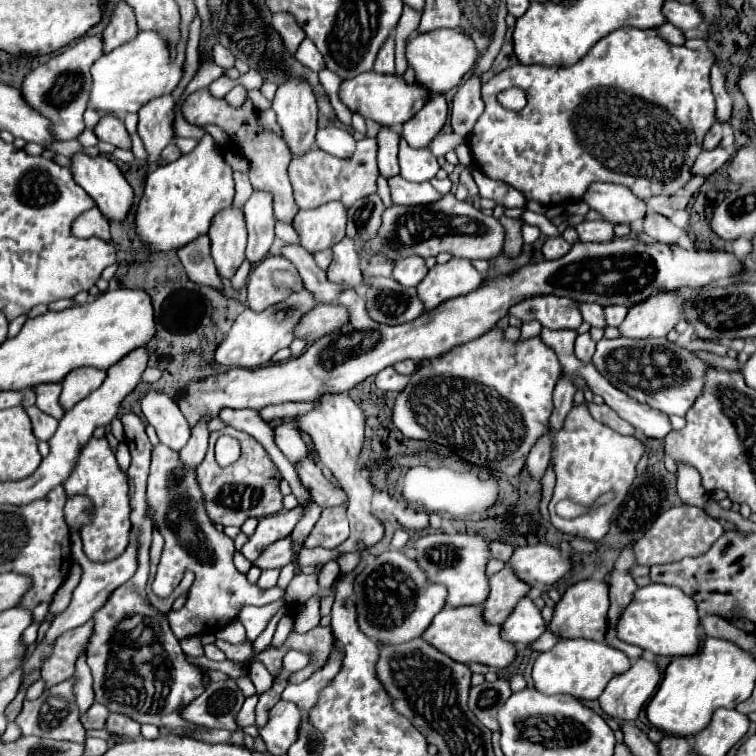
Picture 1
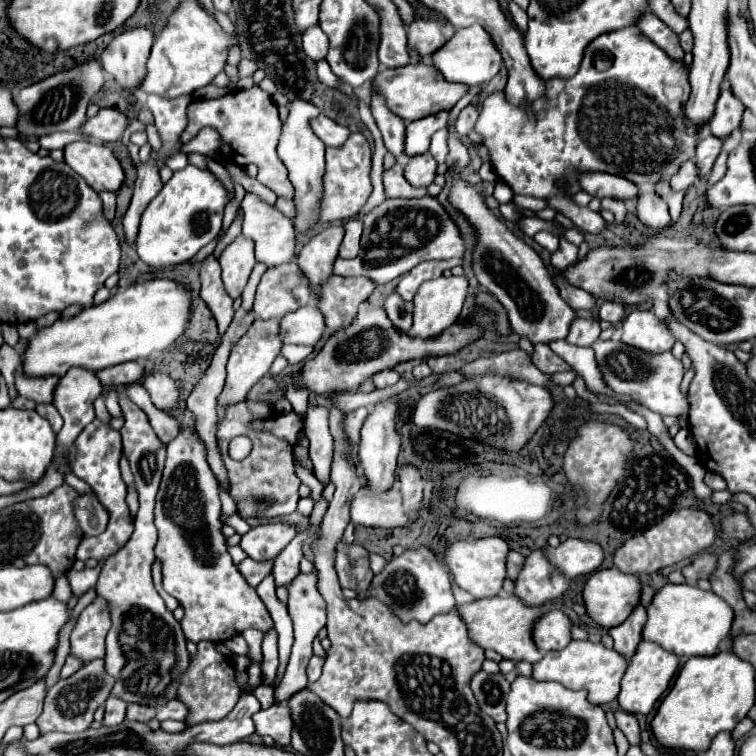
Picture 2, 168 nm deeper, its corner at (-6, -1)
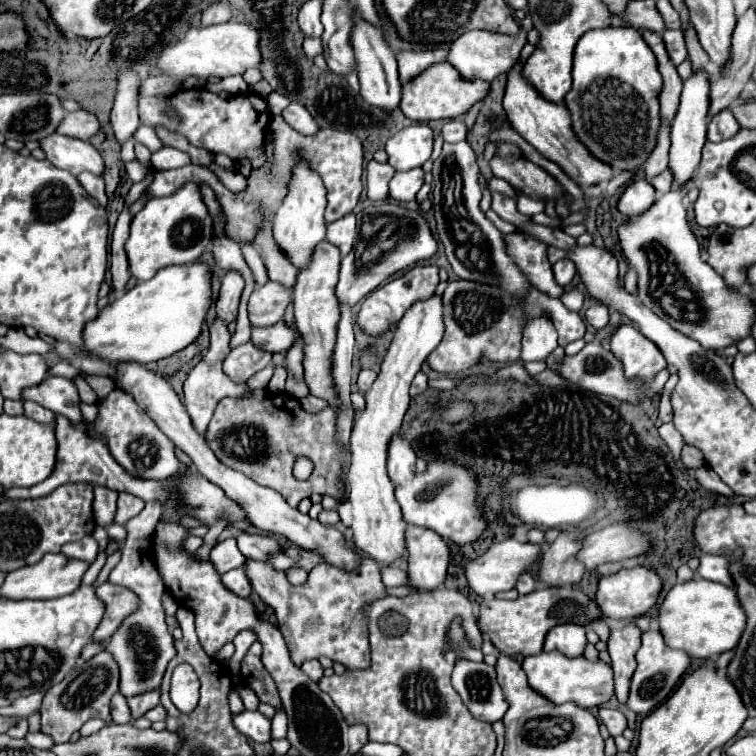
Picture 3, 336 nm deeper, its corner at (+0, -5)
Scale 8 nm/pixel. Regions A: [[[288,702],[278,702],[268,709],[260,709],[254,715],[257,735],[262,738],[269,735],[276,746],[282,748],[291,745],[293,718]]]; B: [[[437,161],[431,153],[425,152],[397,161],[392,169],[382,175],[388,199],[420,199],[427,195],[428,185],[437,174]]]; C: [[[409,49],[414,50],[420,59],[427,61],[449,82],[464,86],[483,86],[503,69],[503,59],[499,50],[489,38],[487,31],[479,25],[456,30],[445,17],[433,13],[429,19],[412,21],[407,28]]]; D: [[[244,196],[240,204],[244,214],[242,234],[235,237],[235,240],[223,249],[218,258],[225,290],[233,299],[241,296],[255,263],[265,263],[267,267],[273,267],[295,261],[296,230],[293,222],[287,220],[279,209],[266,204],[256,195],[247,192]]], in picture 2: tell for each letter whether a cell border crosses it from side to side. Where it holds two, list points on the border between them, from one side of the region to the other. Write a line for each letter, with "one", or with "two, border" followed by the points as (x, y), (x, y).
A: one
B: two, border (405, 161), (403, 164), (403, 175), (415, 186), (423, 186), (425, 188)
C: two, border (456, 30), (429, 56), (428, 61)
D: two, border (241, 234), (247, 236), (253, 242), (253, 252), (257, 261)

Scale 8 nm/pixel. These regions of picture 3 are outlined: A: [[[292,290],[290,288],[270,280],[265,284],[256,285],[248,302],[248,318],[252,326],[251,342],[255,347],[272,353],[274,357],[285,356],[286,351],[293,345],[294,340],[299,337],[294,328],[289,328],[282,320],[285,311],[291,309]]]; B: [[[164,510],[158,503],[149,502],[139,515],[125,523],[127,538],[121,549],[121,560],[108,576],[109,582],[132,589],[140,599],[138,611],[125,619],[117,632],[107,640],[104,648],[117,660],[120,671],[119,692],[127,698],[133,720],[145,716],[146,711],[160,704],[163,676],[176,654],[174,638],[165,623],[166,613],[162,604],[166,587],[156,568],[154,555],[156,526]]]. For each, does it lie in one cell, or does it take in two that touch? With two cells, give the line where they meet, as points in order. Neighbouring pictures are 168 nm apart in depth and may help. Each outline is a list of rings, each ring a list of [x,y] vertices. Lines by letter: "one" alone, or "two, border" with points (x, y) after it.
A: two, border (281, 320), (269, 326), (252, 328)
B: two, border (159, 689), (152, 688), (127, 698)

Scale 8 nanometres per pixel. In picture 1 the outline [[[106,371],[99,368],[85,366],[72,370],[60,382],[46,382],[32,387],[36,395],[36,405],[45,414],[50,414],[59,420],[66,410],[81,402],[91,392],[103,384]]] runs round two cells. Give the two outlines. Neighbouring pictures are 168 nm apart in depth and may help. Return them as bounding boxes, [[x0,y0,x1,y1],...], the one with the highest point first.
[[59,366,106,411],[32,382,65,420]]

